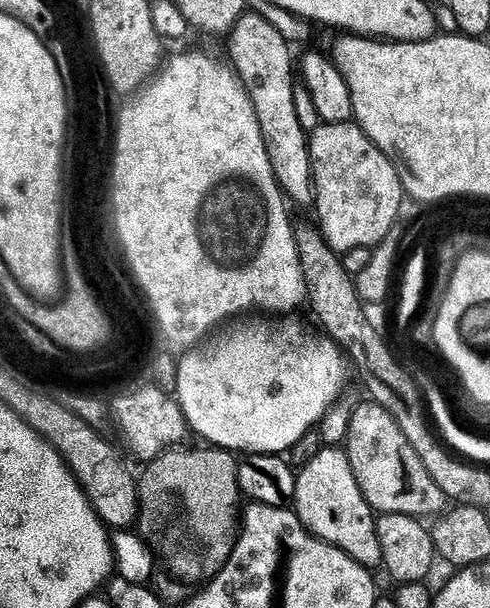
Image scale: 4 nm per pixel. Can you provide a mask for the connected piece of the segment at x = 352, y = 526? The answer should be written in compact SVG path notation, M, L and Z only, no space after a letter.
M330 447L312 456L310 464L303 471L299 470L297 477L292 507L302 526L316 538L348 553L348 557L355 559L361 567L381 568L382 550L378 540L376 513L368 505L360 485L356 485L356 477L345 450L338 448L337 451Z

